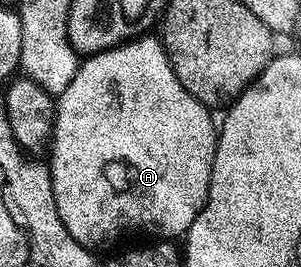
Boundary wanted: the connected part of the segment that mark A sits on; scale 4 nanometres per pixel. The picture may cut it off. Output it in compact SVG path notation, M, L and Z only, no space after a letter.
M138 36L122 42L120 46L113 46L110 50L100 50L97 54L90 54L78 65L75 72L75 80L67 84L67 88L56 99L55 117L53 119L53 141L51 143L50 160L47 160L49 175L53 181L53 195L55 196L55 208L59 212L59 220L63 220L63 228L71 232L71 236L77 243L86 248L101 246L104 242L113 242L120 234L129 234L132 230L138 230L141 234L153 234L157 240L177 240L189 233L191 224L195 224L195 216L199 216L201 209L205 207L207 192L211 184L211 168L215 160L215 148L217 147L218 123L213 122L210 107L204 104L175 76L175 72L169 63L169 57L160 37Z

